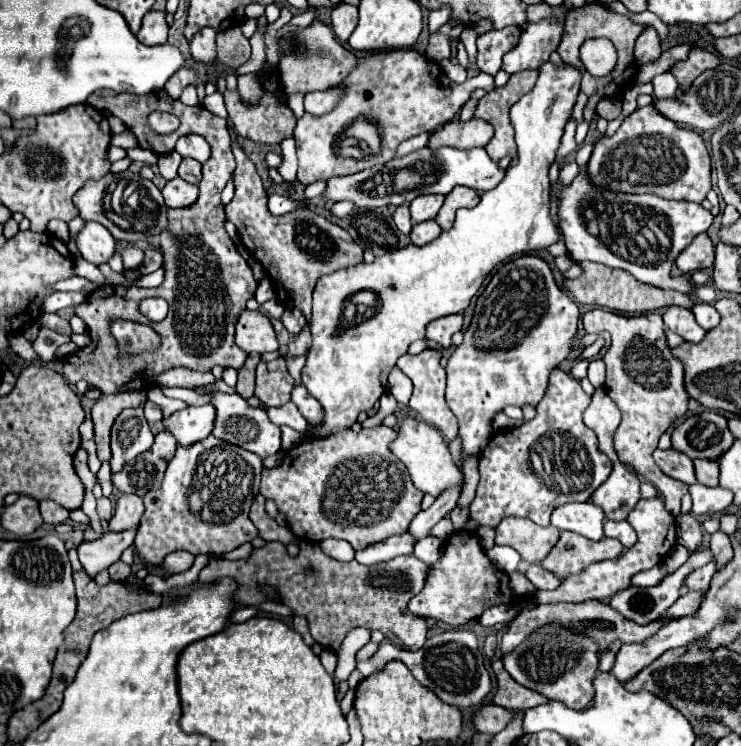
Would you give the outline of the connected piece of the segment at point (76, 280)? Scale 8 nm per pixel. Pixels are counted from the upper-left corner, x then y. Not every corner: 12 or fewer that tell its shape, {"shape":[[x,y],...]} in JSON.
{"shape":[[72,277],[68,281],[58,281],[54,289],[58,291],[80,291],[88,293],[98,287],[98,283]]}

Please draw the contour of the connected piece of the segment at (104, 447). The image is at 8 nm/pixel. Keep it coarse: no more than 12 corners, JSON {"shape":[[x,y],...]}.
{"shape":[[144,393],[100,397],[92,407],[96,453],[110,461],[110,427],[122,409],[140,407]]}

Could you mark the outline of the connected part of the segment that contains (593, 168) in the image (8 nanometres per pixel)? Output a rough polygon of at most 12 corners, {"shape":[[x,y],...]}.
{"shape":[[638,107],[594,143],[600,189],[702,203],[704,139]]}

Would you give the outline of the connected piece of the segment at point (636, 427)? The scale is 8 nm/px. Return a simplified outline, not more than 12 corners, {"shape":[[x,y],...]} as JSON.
{"shape":[[662,315],[582,317],[612,343],[604,391],[622,411],[616,453],[678,517],[688,485],[652,453],[686,415],[684,367]]}

